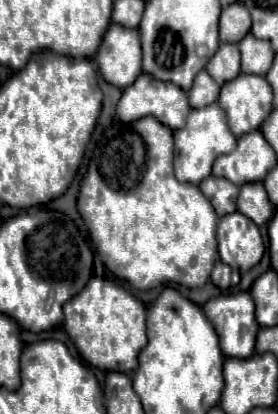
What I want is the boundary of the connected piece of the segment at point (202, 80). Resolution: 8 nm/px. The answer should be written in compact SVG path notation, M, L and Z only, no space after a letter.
M202 70L196 76L192 90L188 92L190 106L192 108L204 108L204 106L216 102L218 100L218 94L220 94L220 86L212 80L212 76L208 76L206 70Z

